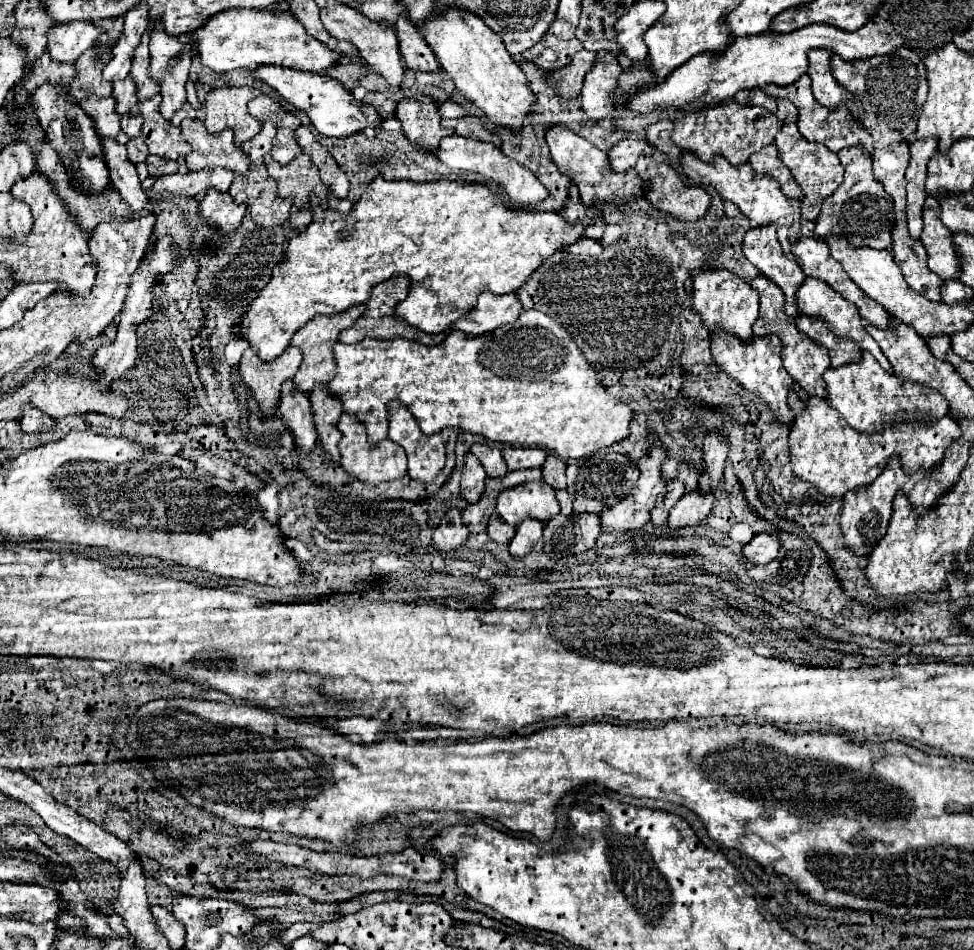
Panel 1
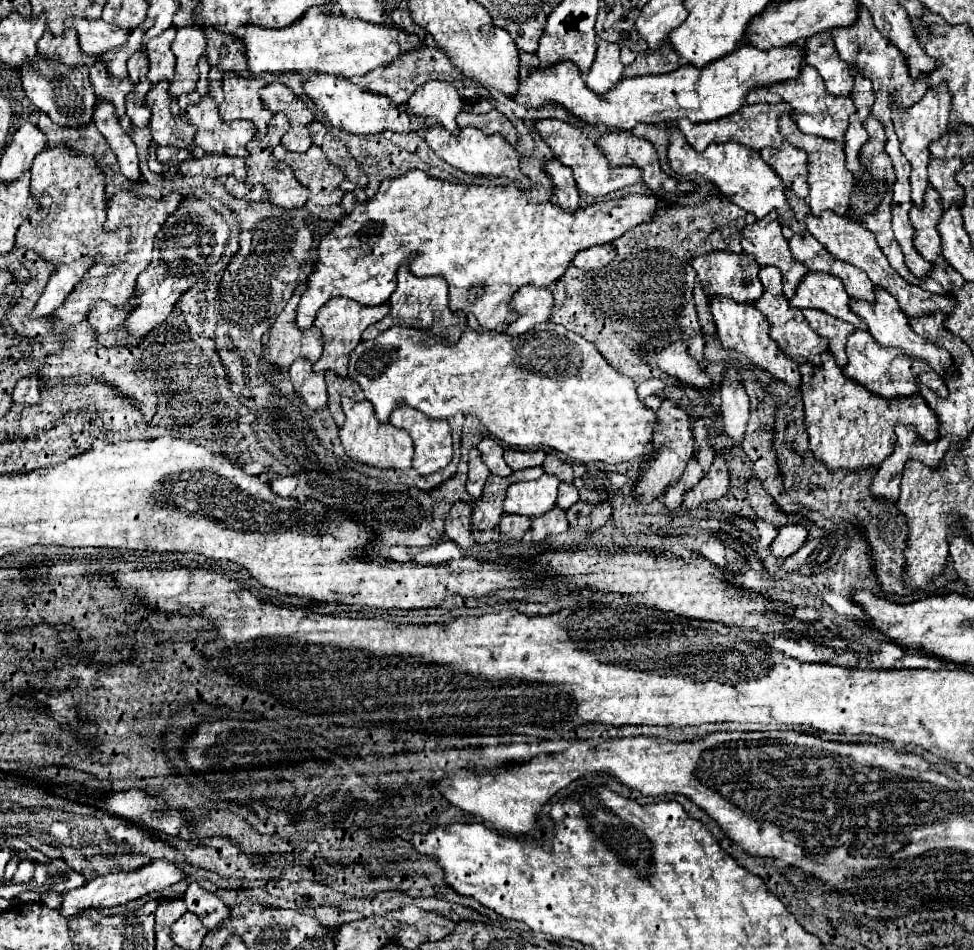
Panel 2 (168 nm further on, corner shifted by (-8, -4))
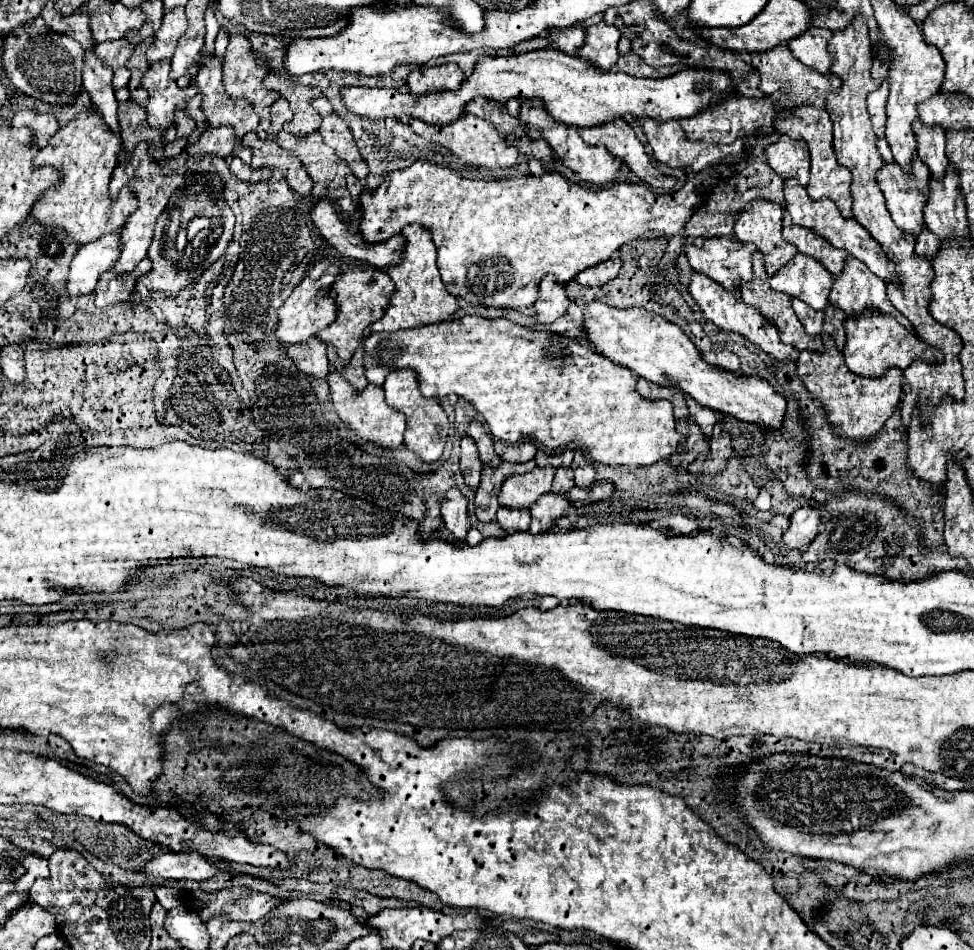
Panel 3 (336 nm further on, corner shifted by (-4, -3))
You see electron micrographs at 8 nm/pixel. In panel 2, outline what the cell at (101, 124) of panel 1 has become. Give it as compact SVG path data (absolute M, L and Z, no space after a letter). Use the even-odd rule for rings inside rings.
M96 57L96 63L90 67L90 81L92 81L92 87L96 91L96 97L112 101L116 107L116 115L122 117L126 113L124 99L134 89L134 83L130 79L110 77L102 57Z

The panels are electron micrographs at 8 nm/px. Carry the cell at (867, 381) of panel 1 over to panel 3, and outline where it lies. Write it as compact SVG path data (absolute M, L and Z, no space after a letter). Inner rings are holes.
M866 312L866 316L858 316L858 320L846 320L846 346L844 346L844 362L846 366L858 374L868 378L880 378L890 368L908 368L914 360L924 360L928 364L940 364L942 352L930 348L922 338L910 336L896 320L890 316L874 316L874 312Z

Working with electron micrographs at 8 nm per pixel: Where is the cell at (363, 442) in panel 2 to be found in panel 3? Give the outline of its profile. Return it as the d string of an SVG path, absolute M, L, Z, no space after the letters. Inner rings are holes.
M330 368L330 374L326 376L328 384L330 384L330 394L332 394L332 404L336 414L340 416L340 420L360 438L372 442L374 446L382 448L382 450L396 450L404 444L404 430L406 430L406 418L400 412L394 412L386 402L384 402L384 390L382 388L374 388L372 384L368 384L362 392L354 392L354 388L350 388L350 384L346 384L346 380L340 378L340 374Z

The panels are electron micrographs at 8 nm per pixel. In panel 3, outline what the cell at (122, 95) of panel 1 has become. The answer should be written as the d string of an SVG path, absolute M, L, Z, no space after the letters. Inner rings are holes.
M142 42L140 46L136 46L134 48L134 54L132 54L132 58L128 60L128 64L126 64L126 68L132 72L132 76L136 76L136 78L142 78L144 74L146 74L146 70L148 70L148 64L146 64L146 48L148 48L148 44L150 42Z

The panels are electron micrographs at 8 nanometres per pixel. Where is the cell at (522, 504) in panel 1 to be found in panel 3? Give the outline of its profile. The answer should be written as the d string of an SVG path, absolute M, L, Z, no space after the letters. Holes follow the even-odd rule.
M544 466L534 468L526 474L514 474L504 480L502 490L498 494L500 506L506 508L532 508L536 500L550 492L556 468Z

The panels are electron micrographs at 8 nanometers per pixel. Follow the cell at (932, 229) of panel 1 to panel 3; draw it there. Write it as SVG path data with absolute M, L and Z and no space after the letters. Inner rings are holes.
M914 154L914 172L912 174L906 174L902 172L902 168L898 168L898 164L884 164L882 170L878 172L878 184L884 192L884 198L886 198L886 204L888 204L888 210L892 214L892 220L894 224L904 230L906 234L910 234L912 238L918 238L922 228L924 228L924 220L922 220L922 212L924 212L924 206L928 202L928 196L930 196L930 170L926 168L926 164L922 164L922 160L918 160L918 156Z

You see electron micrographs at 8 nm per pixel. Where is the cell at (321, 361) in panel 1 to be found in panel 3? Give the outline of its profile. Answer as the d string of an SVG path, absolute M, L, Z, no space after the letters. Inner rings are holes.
M368 266L368 268L346 270L344 274L340 274L332 286L332 292L336 294L334 300L338 304L338 316L328 328L324 328L318 334L318 340L324 344L332 344L336 348L340 362L348 364L360 344L364 328L368 328L372 322L380 320L386 314L386 308L390 304L392 292L394 292L394 284L386 272Z

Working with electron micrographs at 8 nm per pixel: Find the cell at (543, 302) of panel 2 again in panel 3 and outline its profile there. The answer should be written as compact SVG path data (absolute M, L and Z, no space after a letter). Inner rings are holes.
M546 274L540 282L538 300L534 302L534 308L536 308L534 320L540 324L550 324L566 312L568 304L570 304L570 300L564 292L564 286L560 282L556 282L554 276Z

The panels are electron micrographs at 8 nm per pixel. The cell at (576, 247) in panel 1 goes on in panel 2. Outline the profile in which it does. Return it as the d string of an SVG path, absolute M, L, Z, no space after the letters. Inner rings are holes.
M596 245L586 251L580 251L574 259L574 265L584 271L598 271L606 267L616 257L614 245Z

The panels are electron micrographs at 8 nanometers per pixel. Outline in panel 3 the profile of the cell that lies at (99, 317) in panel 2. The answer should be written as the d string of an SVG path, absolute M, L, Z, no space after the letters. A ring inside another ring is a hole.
M134 270L132 276L122 276L122 280L114 280L114 272L104 272L98 280L98 286L94 290L94 304L98 308L122 304L128 300L128 296L134 290L136 280L144 274L144 270Z

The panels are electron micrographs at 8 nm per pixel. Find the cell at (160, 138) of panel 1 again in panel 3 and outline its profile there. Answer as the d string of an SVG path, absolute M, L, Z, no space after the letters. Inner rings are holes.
M170 62L152 64L142 78L142 86L150 94L150 104L146 108L148 124L150 128L158 128L162 132L176 124L176 108L196 94L194 88L182 90L174 80L170 80Z

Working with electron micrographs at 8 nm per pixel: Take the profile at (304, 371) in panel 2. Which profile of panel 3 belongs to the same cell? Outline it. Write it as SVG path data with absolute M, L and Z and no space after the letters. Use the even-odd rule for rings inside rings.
M312 336L306 344L292 344L288 348L288 358L302 374L312 376L316 380L324 380L330 372L326 360L326 346L316 336Z

